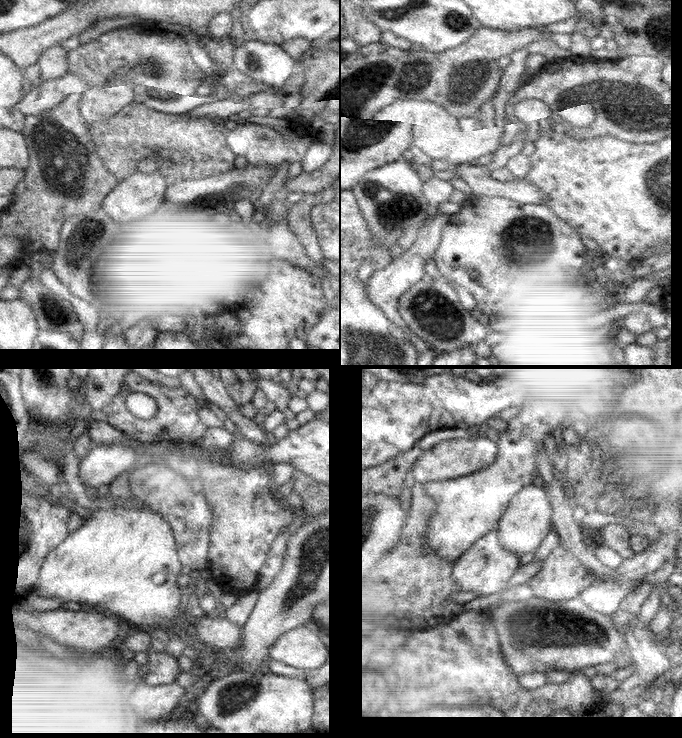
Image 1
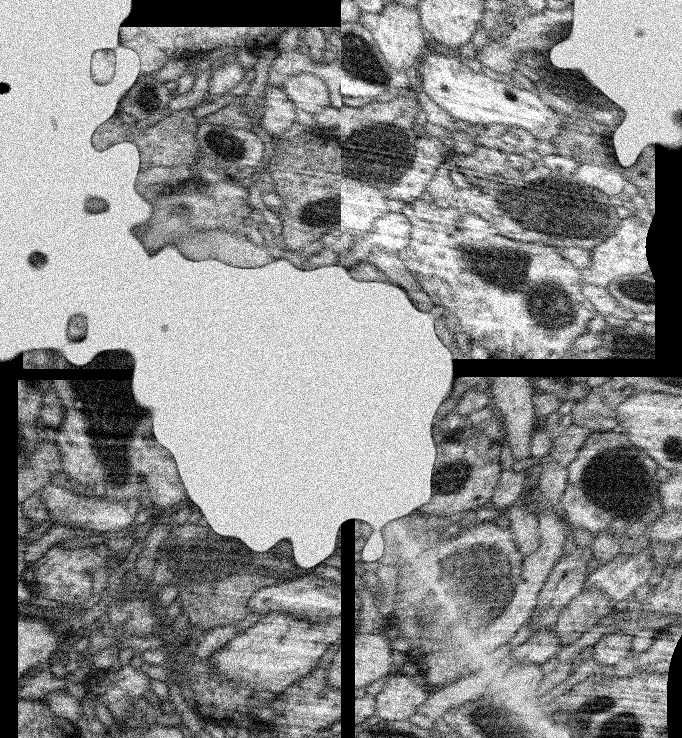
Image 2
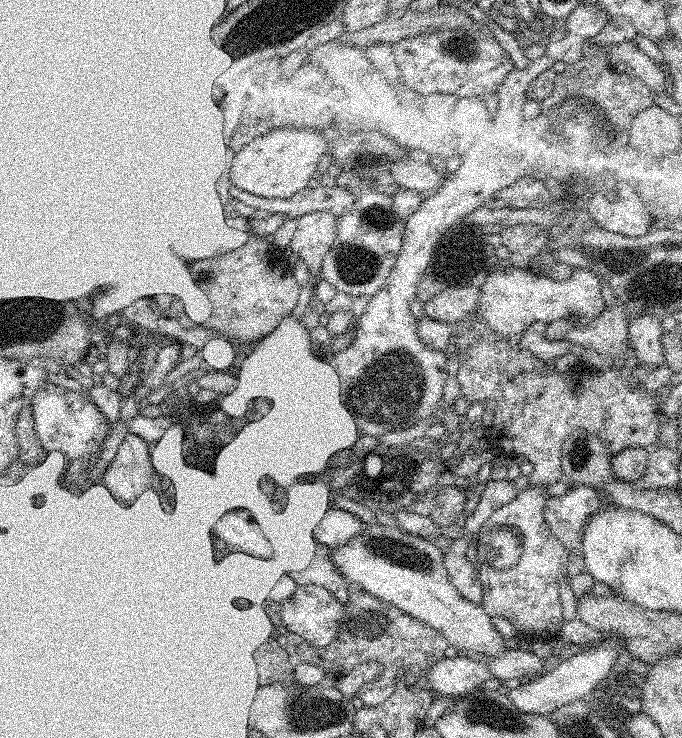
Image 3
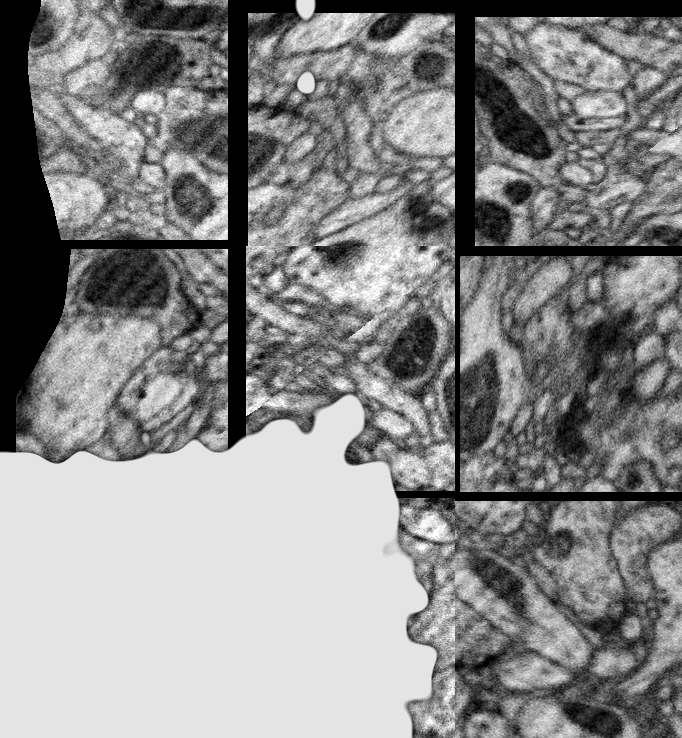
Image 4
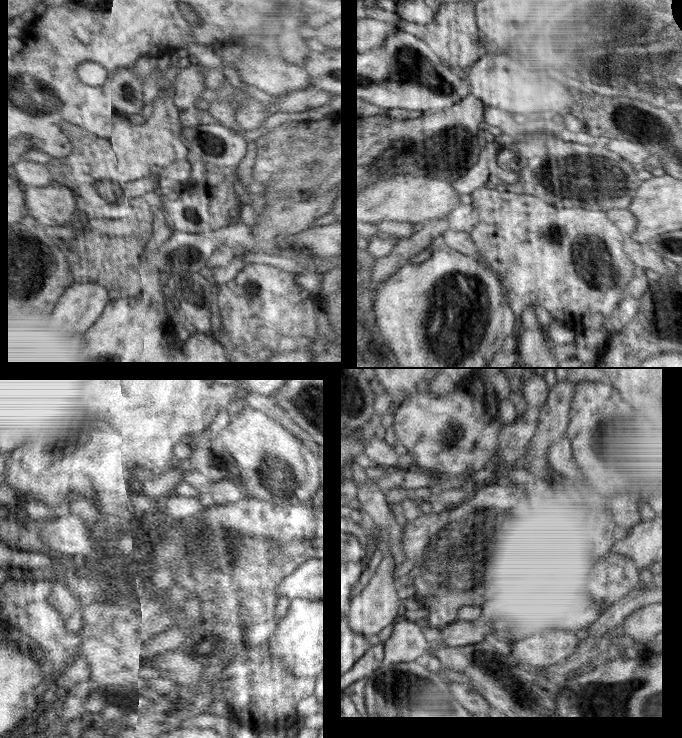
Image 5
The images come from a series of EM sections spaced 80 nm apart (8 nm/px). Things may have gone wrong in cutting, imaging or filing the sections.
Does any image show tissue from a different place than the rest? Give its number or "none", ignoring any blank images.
none

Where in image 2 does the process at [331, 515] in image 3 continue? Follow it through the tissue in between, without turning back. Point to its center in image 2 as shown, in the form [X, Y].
[305, 597]

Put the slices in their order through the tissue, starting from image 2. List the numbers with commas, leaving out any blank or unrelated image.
2, 5, 1, 4, 3

